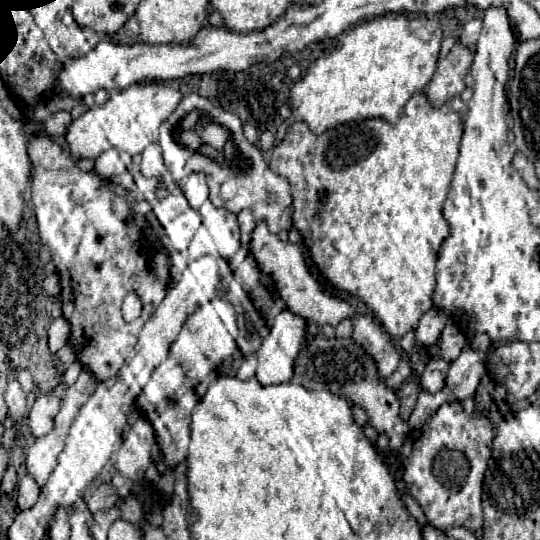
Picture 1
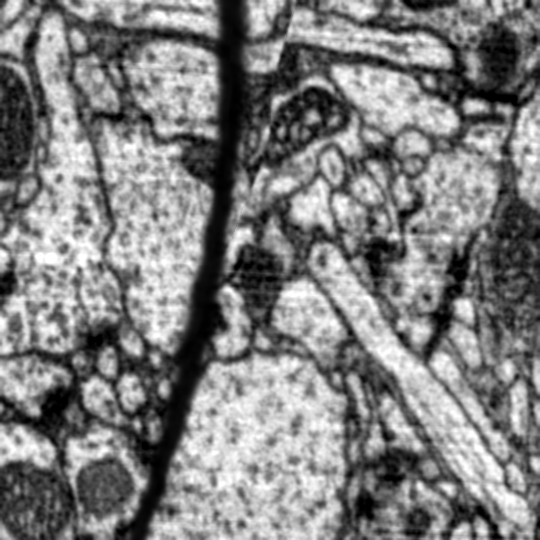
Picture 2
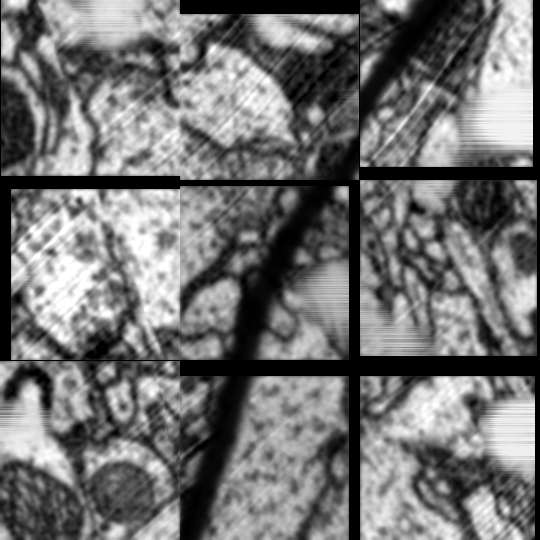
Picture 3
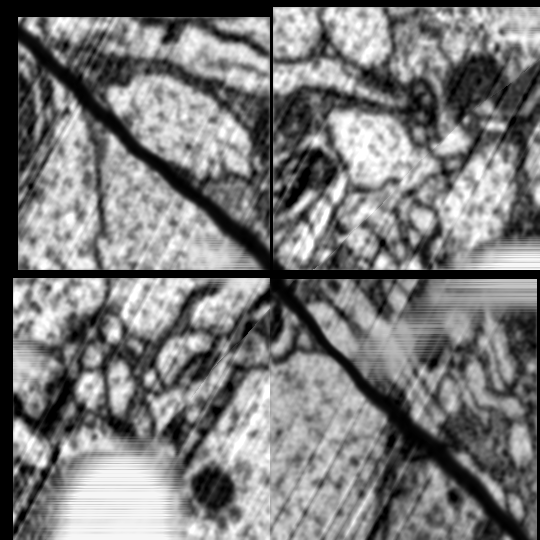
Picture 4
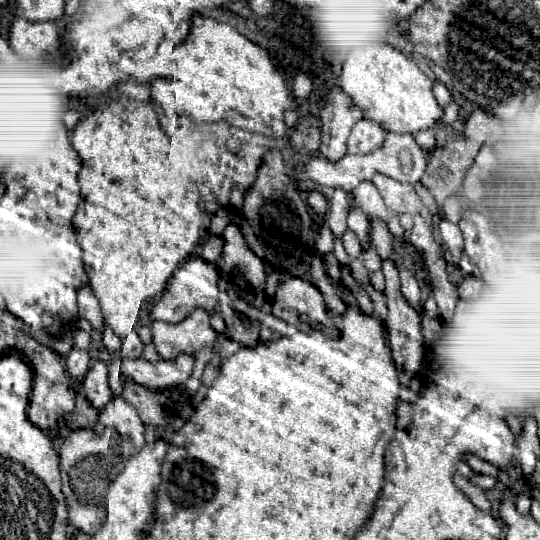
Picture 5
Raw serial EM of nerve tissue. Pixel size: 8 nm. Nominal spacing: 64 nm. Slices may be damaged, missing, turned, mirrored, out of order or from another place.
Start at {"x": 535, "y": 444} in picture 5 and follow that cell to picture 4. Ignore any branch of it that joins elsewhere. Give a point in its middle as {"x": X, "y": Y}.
{"x": 521, "y": 451}

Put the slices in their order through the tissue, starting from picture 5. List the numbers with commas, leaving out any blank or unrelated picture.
5, 3, 4, 2, 1

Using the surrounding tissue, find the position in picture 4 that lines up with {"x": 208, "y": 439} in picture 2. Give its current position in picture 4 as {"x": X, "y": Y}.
{"x": 264, "y": 441}

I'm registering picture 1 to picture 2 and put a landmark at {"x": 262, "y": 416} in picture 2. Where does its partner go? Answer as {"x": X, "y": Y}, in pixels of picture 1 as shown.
{"x": 260, "y": 435}

